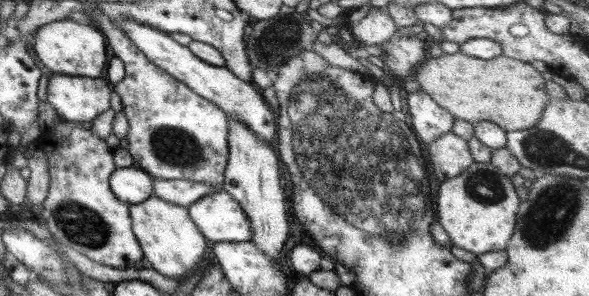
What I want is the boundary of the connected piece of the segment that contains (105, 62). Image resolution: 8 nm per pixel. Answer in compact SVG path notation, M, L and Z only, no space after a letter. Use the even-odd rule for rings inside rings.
M58 20L41 26L36 31L34 50L39 61L53 74L98 79L109 66L109 45L101 30L95 25L80 25L72 20Z

